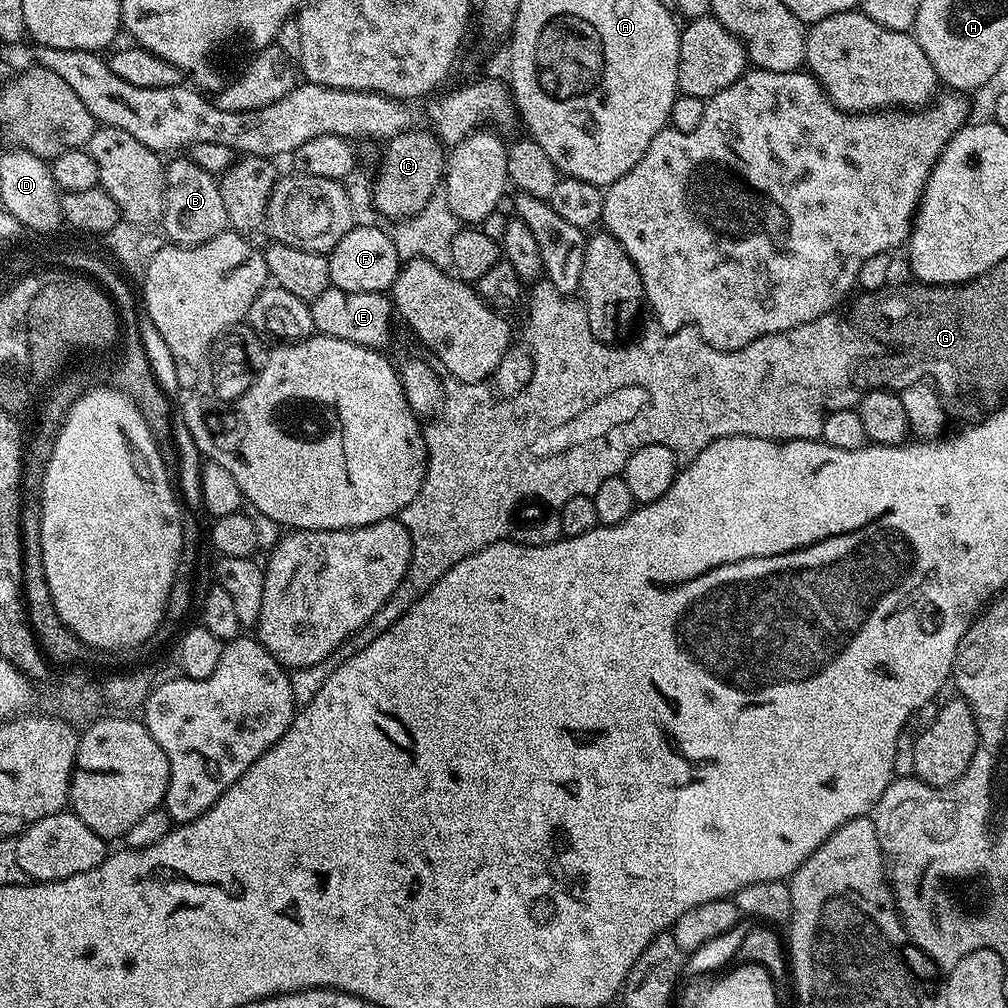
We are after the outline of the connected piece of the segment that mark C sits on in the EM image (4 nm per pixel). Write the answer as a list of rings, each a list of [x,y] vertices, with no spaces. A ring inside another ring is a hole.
[[[416,126],[387,141],[380,173],[371,181],[372,205],[384,220],[399,222],[419,215],[431,201],[432,195],[441,191],[446,163],[446,148],[438,137],[423,127]],[[424,131],[424,132],[423,132]],[[384,156],[384,161],[383,160]]]

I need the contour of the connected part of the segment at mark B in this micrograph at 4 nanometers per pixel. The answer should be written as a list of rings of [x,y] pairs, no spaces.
[[[191,158],[167,161],[164,170],[164,214],[162,225],[171,243],[176,246],[193,248],[195,244],[210,242],[218,234],[229,231],[226,206],[222,203],[219,179],[211,176]]]

